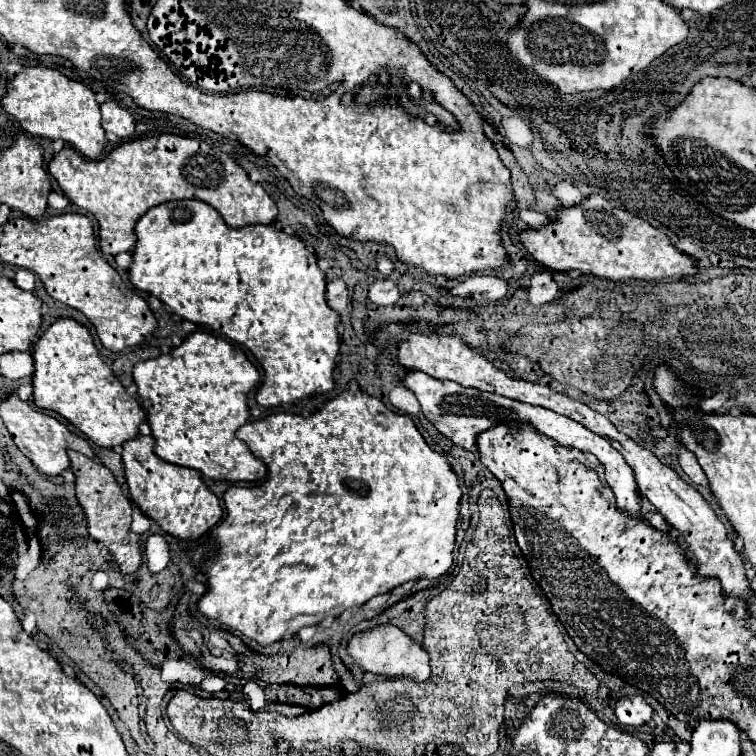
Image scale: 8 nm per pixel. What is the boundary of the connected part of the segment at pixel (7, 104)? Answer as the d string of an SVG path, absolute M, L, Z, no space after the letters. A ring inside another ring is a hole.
M24 68L8 82L2 106L32 136L44 136L50 140L62 138L90 160L98 160L104 154L108 140L100 124L100 104L96 102L94 92L82 82L70 80L50 68Z

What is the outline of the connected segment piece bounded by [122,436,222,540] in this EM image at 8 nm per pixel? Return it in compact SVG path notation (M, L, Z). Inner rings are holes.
M136 436L122 446L122 460L126 466L126 482L130 488L130 496L148 518L160 524L164 532L182 540L198 540L220 522L220 500L214 492L208 490L202 480L202 474L192 468L168 464L166 460L158 458L154 452L154 444L156 440L152 436Z

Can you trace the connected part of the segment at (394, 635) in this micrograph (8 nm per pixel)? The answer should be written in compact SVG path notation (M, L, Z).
M390 624L354 634L348 642L348 654L362 668L362 672L372 672L386 678L410 678L414 682L424 682L430 676L428 654L422 650L422 646Z

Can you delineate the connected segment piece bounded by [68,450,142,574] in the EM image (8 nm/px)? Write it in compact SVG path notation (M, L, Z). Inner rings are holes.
M68 450L68 458L70 458L70 470L76 476L76 496L88 516L90 538L102 542L110 550L122 574L136 572L136 568L142 562L142 552L140 552L140 538L130 528L132 526L132 502L124 496L116 478L104 464L100 464L98 460L86 458L84 454L74 452L74 450Z

